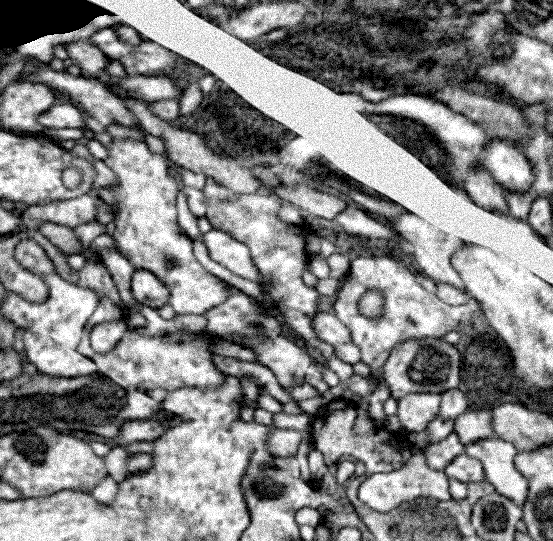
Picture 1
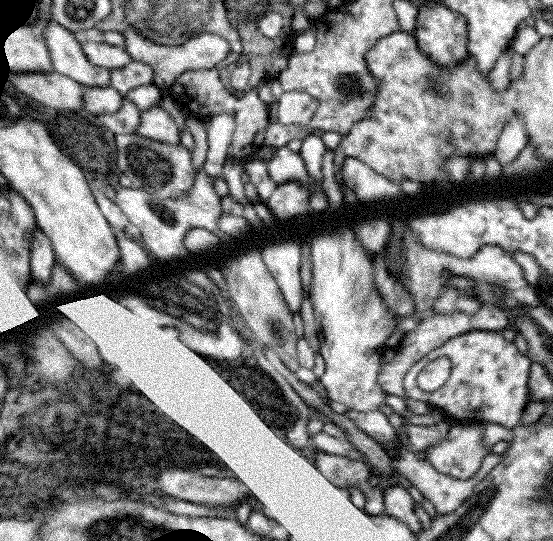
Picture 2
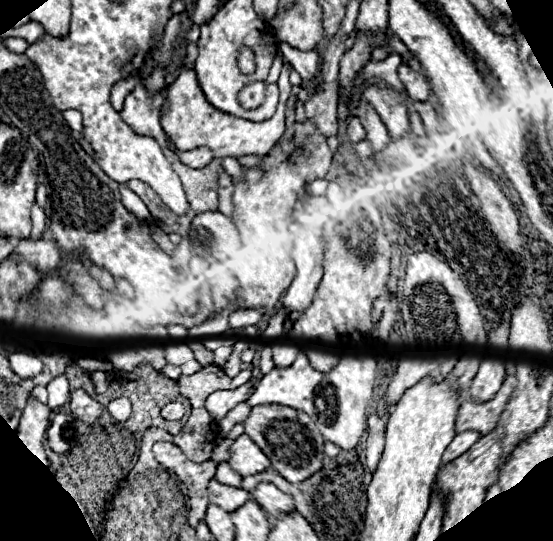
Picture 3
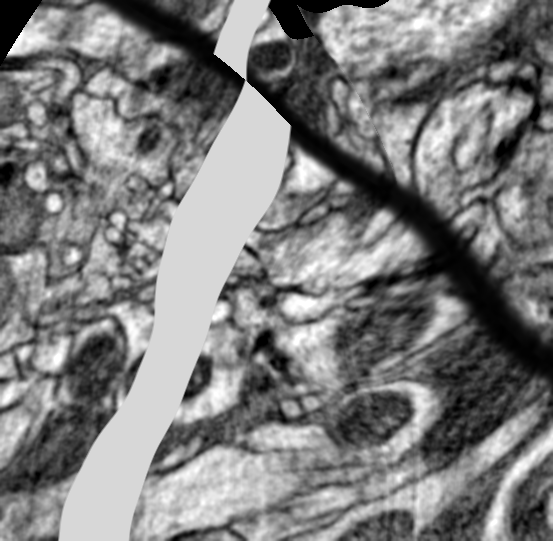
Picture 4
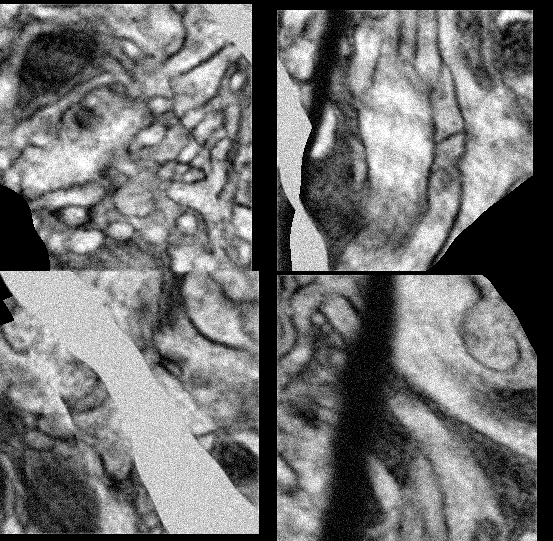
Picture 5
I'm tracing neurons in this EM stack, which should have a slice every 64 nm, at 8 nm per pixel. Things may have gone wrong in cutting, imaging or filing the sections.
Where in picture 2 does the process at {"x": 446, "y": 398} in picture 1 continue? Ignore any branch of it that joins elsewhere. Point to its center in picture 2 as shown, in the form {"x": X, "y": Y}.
{"x": 123, "y": 121}

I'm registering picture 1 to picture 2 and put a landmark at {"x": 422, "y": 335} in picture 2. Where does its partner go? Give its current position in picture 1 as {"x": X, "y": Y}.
{"x": 91, "y": 215}

